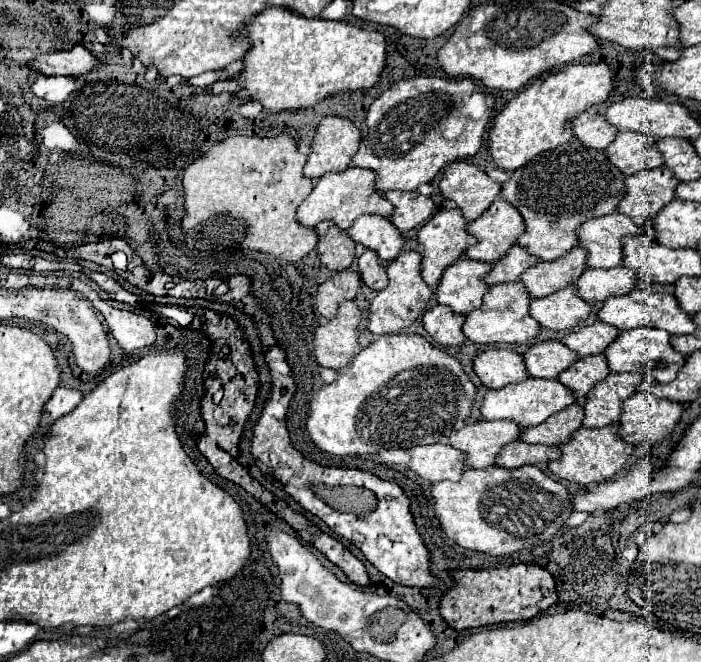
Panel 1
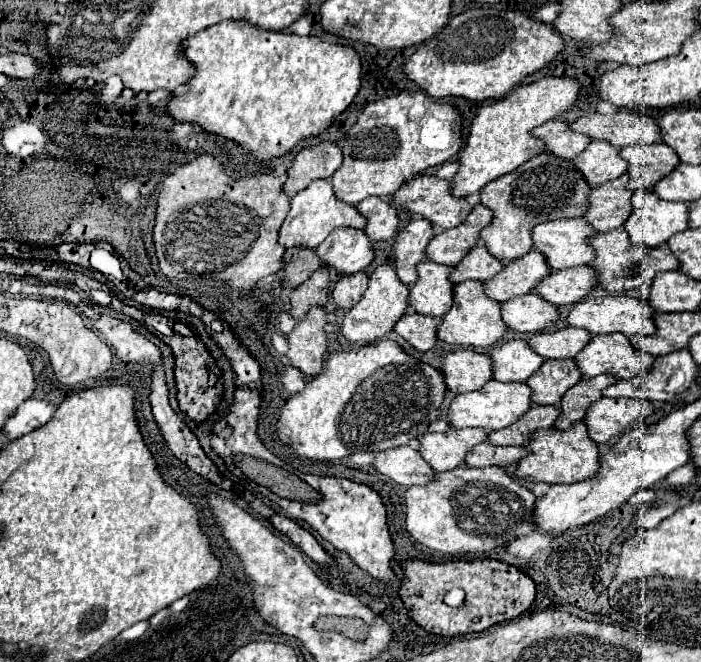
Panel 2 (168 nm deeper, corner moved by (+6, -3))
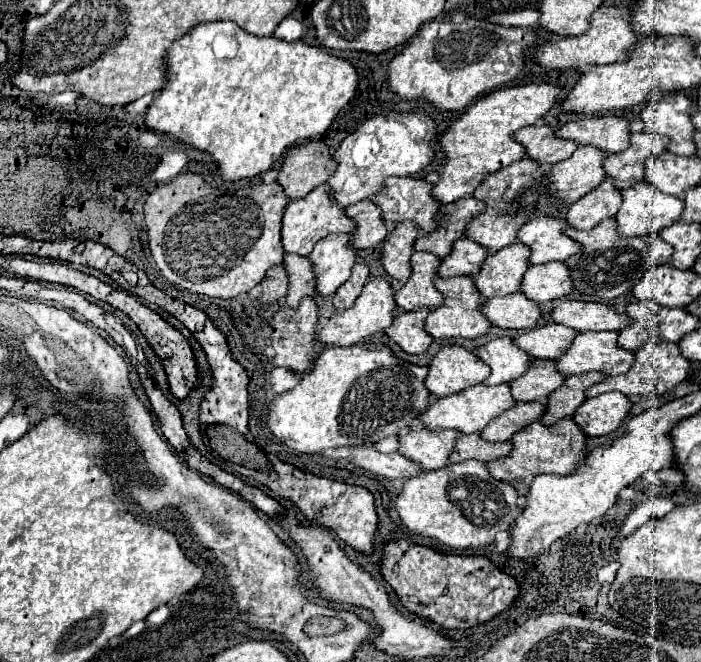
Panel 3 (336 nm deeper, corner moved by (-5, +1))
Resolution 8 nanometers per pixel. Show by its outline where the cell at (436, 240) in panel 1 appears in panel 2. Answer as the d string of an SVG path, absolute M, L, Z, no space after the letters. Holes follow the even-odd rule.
M413 219L399 231L395 239L395 269L403 283L413 285L417 281L417 265L427 259L425 249L433 235L435 229L425 219Z

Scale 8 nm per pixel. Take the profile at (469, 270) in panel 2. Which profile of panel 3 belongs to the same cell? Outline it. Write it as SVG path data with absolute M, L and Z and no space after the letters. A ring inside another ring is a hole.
M458 239L452 245L452 253L448 257L440 259L438 265L438 277L454 277L454 275L476 275L480 271L482 261L486 259L486 249L480 247L472 239Z

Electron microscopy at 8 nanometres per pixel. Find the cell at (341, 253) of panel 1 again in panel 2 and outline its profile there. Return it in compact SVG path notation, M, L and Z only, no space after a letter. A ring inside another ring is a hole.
M287 249L285 251L285 281L283 285L295 287L313 275L313 271L327 267L321 265L321 259L317 257L315 249Z

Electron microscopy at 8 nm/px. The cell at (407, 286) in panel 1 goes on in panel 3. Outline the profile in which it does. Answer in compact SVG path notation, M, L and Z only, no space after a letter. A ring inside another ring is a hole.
M372 277L372 279L364 285L364 289L362 289L358 301L356 301L350 309L332 315L332 317L328 319L328 323L326 323L322 329L316 331L316 339L322 341L322 343L326 343L326 345L350 347L352 343L358 343L358 341L362 341L364 337L368 337L368 335L372 335L372 333L376 333L376 331L384 331L388 325L392 325L394 315L396 315L394 289L392 289L390 283L386 283L384 279Z

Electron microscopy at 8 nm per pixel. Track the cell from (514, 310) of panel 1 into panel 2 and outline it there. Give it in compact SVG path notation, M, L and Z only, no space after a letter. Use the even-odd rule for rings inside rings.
M465 281L465 283L455 285L455 289L453 289L453 307L443 317L437 337L449 345L491 347L507 331L509 331L509 327L503 323L503 317L501 317L501 303L493 301L491 297L485 295L483 281Z

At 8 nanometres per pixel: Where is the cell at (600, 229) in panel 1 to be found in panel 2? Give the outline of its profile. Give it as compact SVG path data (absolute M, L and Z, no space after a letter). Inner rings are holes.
M585 217L545 221L533 227L535 249L547 257L547 263L551 269L569 269L569 267L587 265L589 261L593 261L595 253L593 253L593 245L589 245L589 237L593 237L593 227L589 225L589 221L585 221Z

